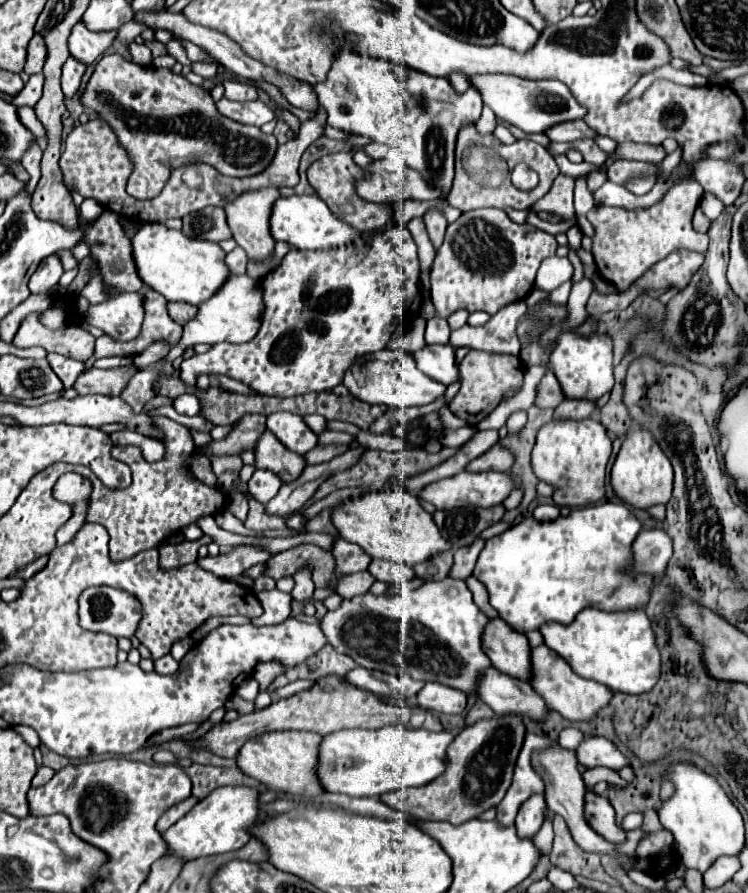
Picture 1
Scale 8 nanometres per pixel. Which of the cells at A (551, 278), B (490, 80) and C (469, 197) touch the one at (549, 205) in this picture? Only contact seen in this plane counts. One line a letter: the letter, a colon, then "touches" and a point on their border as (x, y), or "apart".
A: apart
B: apart
C: touches (547, 193)

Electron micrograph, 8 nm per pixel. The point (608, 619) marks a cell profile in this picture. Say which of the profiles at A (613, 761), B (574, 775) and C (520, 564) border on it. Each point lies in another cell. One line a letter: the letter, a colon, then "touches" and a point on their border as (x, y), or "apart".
A: apart
B: apart
C: touches (583, 609)

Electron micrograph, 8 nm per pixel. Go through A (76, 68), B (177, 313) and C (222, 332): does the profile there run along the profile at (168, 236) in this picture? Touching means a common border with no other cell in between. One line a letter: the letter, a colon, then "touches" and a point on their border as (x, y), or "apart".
A: apart
B: touches (182, 302)
C: touches (215, 291)

